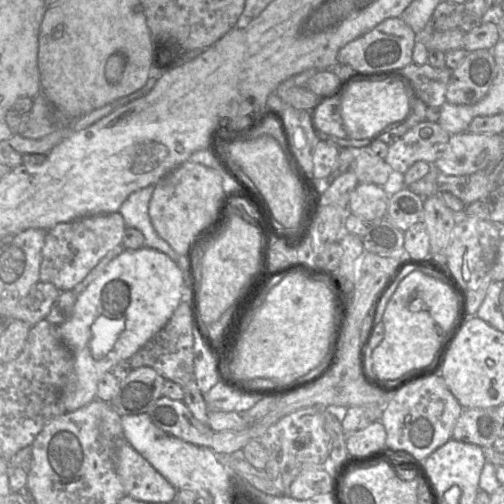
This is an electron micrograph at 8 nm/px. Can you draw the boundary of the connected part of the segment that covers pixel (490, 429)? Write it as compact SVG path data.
M496 408L464 409L453 432L453 440L472 443L480 447L492 446L500 437Z

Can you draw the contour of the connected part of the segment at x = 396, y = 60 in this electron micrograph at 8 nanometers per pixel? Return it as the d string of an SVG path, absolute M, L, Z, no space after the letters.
M389 18L340 49L337 62L350 66L352 73L360 75L403 74L401 69L413 63L412 53L417 41L418 36L402 19Z

